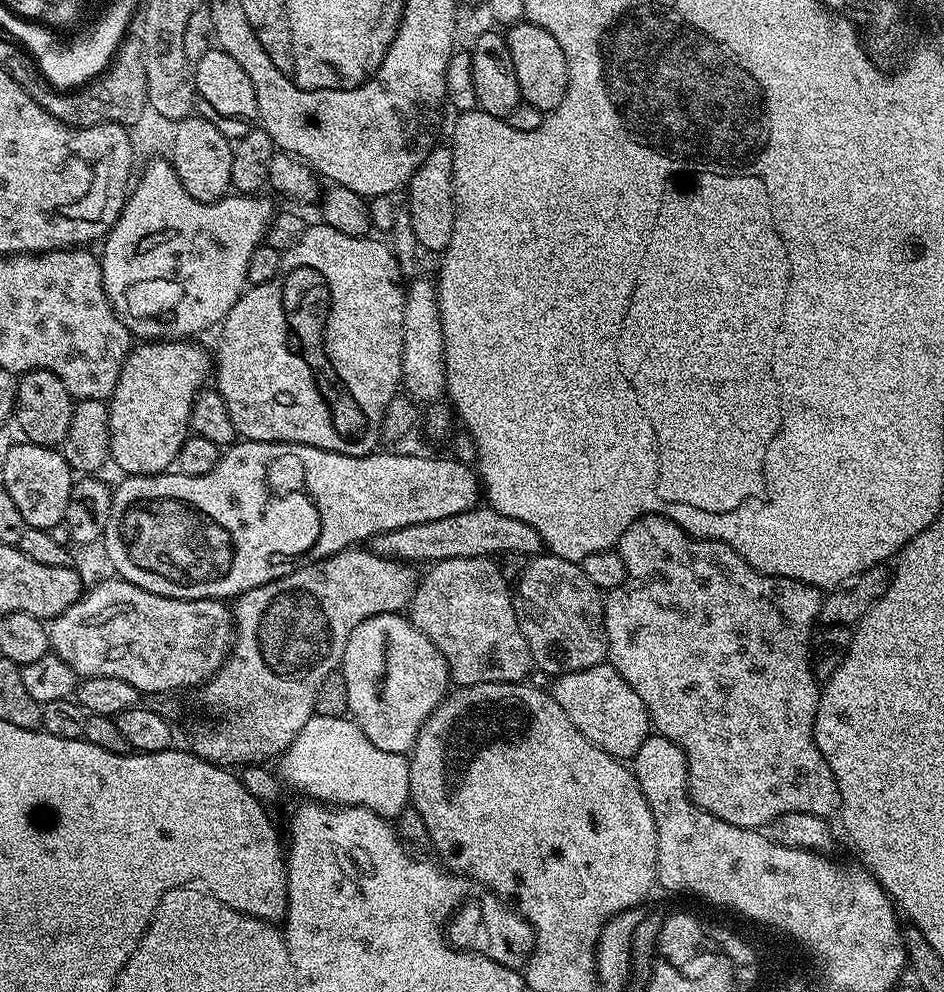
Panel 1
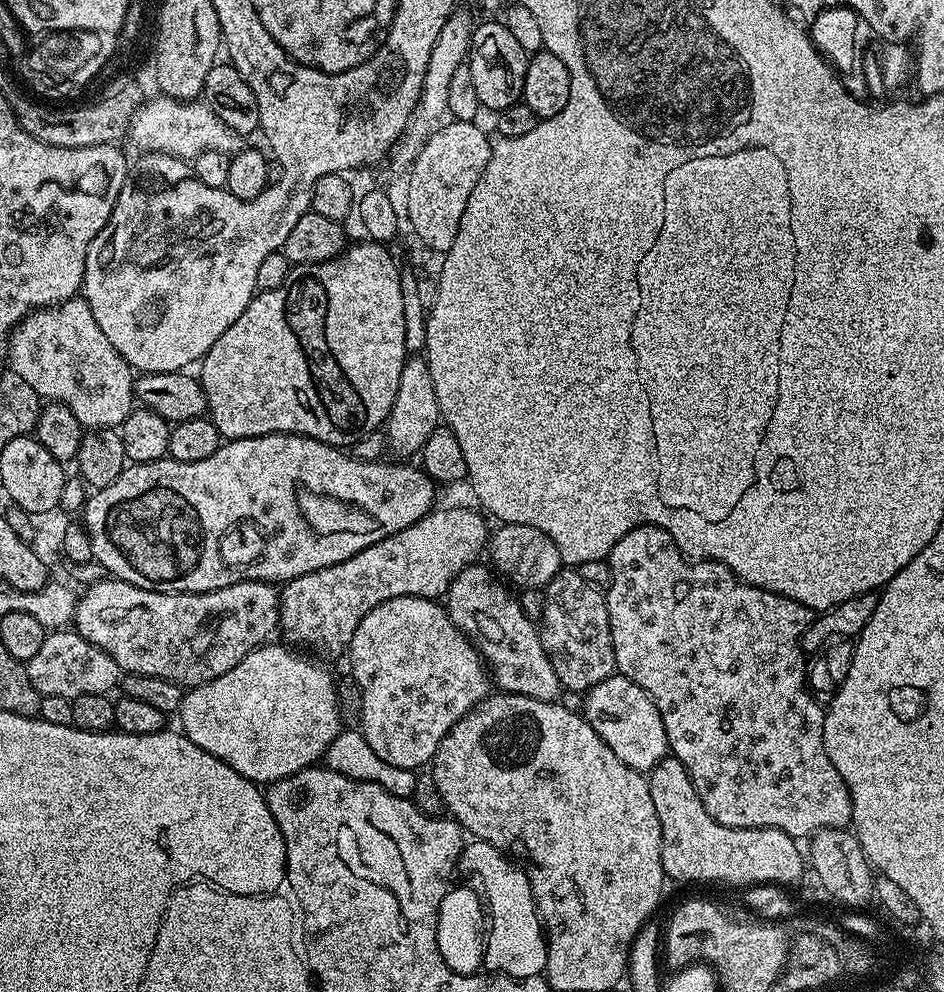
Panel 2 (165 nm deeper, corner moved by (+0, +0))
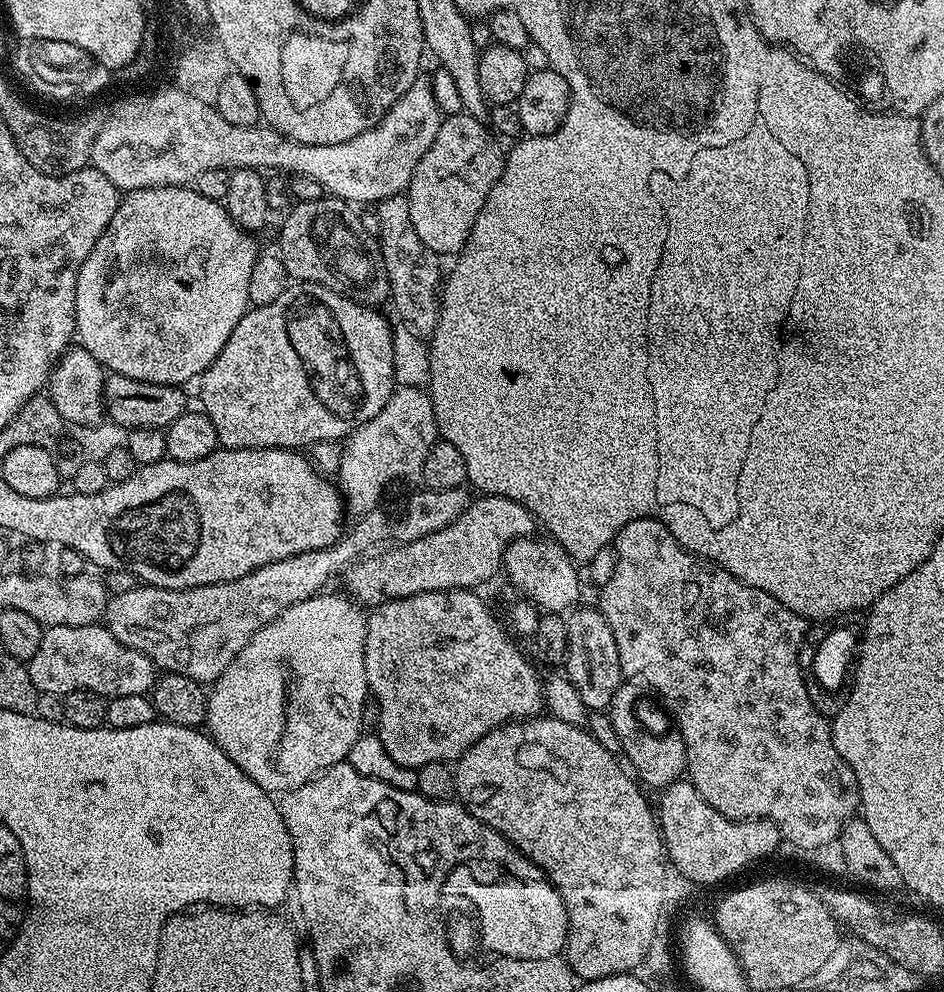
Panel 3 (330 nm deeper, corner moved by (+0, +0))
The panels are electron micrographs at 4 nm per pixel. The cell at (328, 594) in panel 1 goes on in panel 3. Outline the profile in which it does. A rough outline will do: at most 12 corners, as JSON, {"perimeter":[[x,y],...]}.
{"perimeter":[[481,495],[450,526],[361,556],[361,606],[475,589],[538,521]]}

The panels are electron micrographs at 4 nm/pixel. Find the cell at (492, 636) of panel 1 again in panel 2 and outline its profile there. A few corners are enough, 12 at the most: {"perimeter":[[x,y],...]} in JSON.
{"perimeter":[[480,562],[446,593],[449,618],[499,691],[555,701],[537,625]]}

